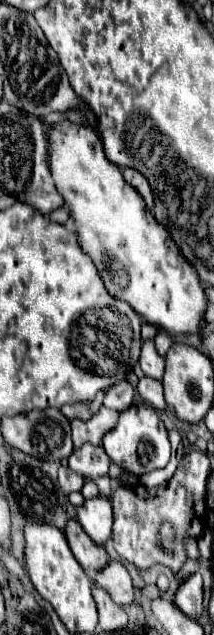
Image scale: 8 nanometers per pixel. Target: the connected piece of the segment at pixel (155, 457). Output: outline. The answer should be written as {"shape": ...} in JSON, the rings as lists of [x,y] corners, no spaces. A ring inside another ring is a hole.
{"shape":[[[133,404],[125,412],[121,412],[117,428],[113,428],[113,432],[109,432],[105,436],[103,448],[113,464],[117,464],[123,472],[129,472],[135,476],[165,468],[169,464],[169,456],[171,456],[167,428],[159,420],[157,412],[147,404]]]}

